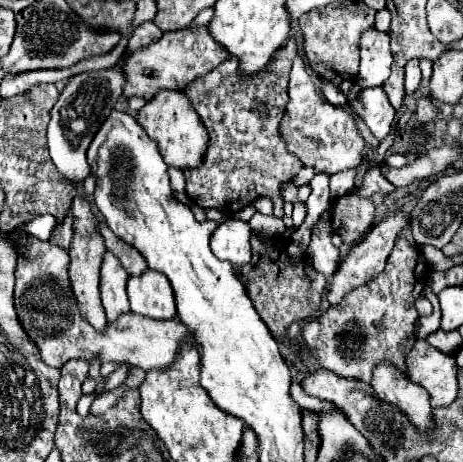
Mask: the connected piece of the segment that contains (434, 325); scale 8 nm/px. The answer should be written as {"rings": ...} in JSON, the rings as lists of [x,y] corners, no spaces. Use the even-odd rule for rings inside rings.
{"rings":[[[435,304],[435,310],[433,310],[433,314],[429,318],[419,318],[417,320],[417,328],[415,328],[417,338],[427,338],[427,334],[435,332],[439,328],[439,318],[441,318],[441,312],[439,312],[439,308]]]}

